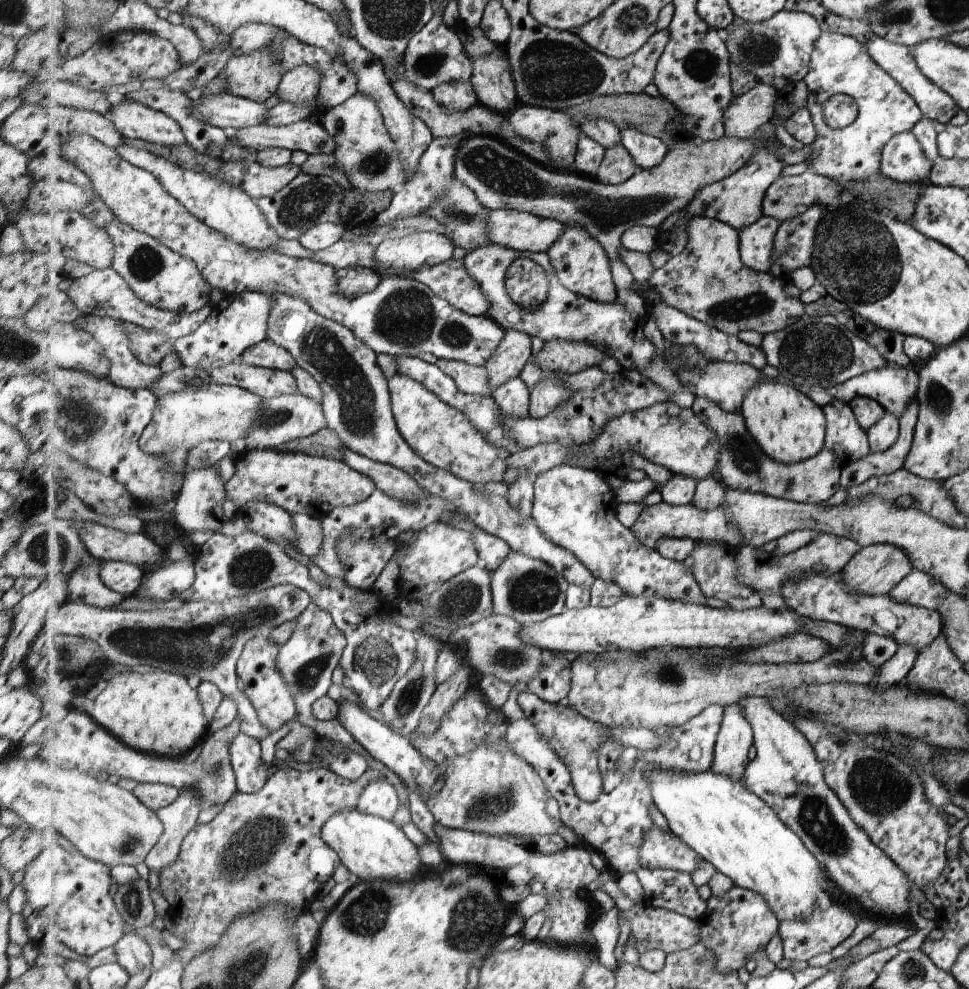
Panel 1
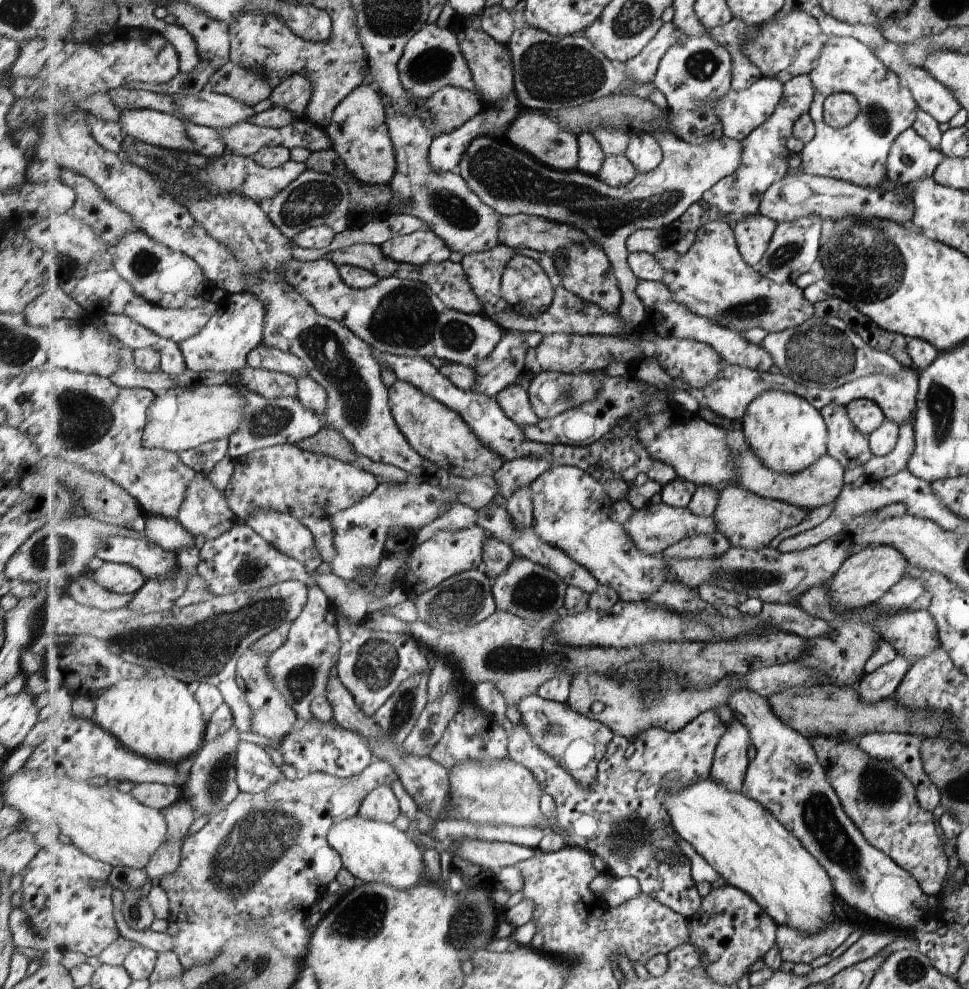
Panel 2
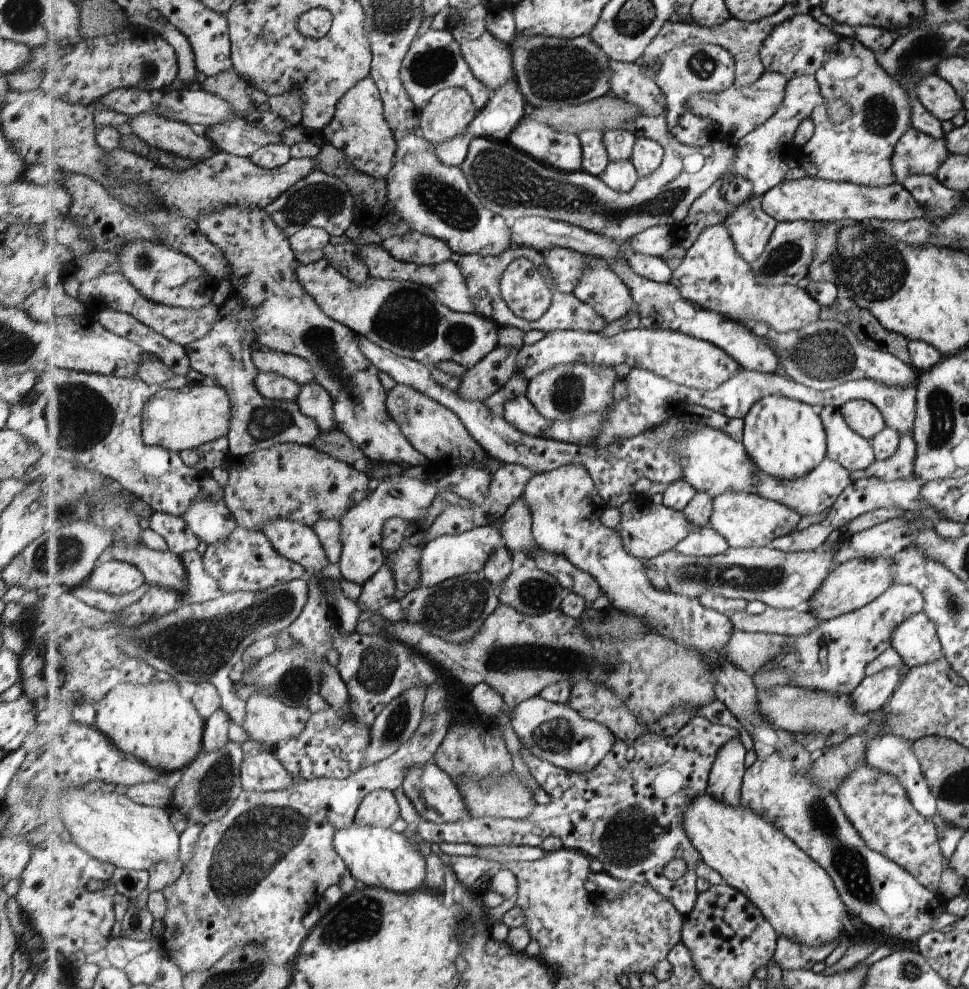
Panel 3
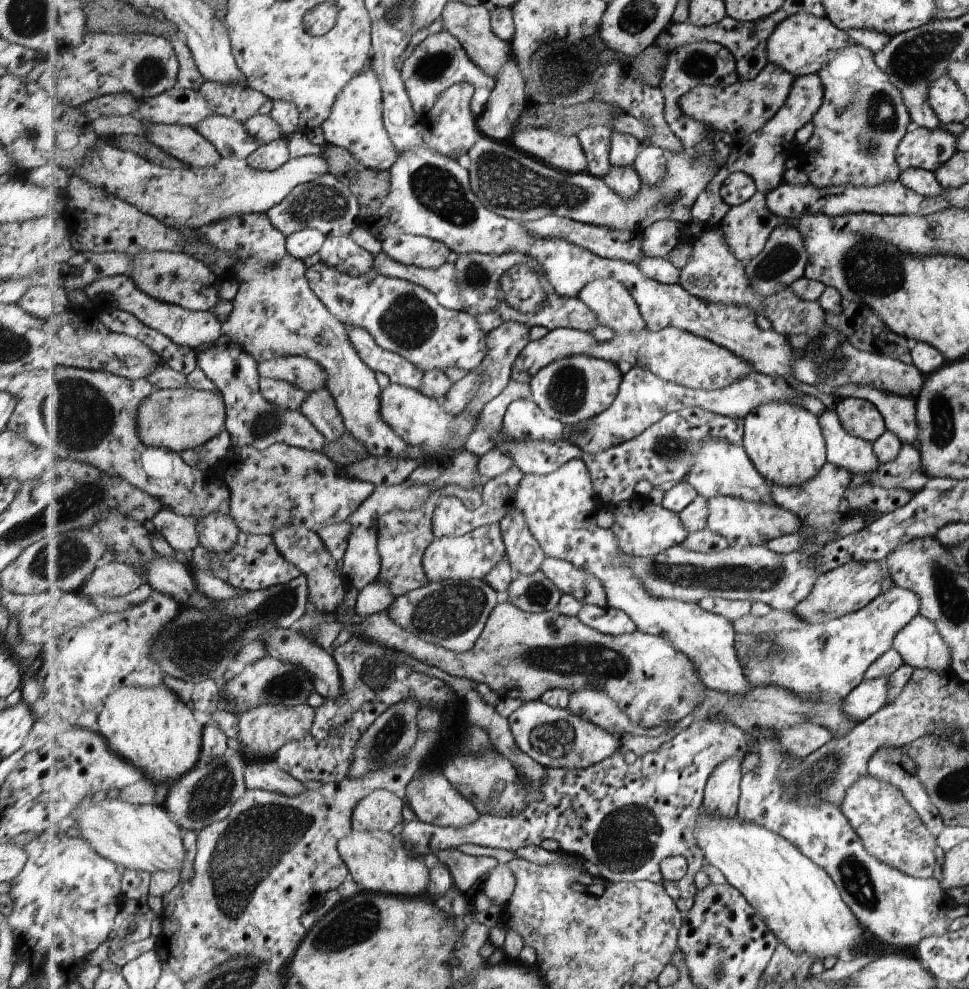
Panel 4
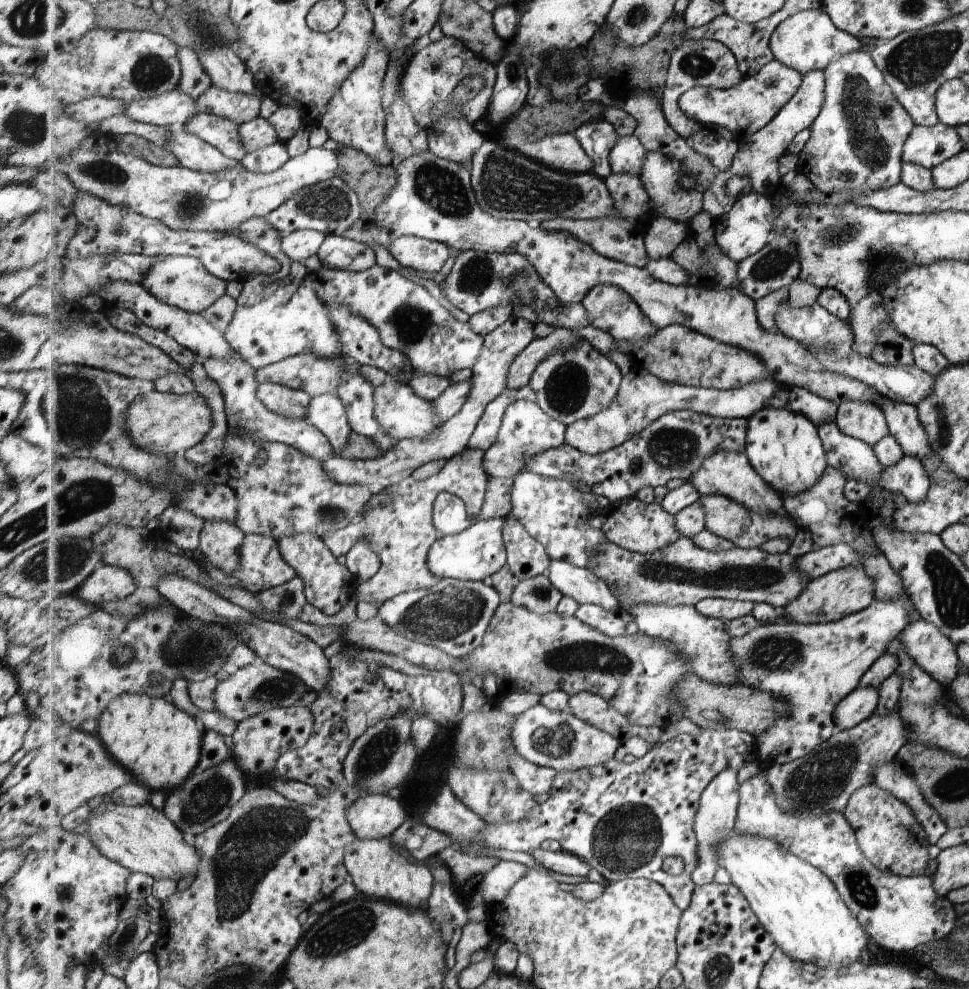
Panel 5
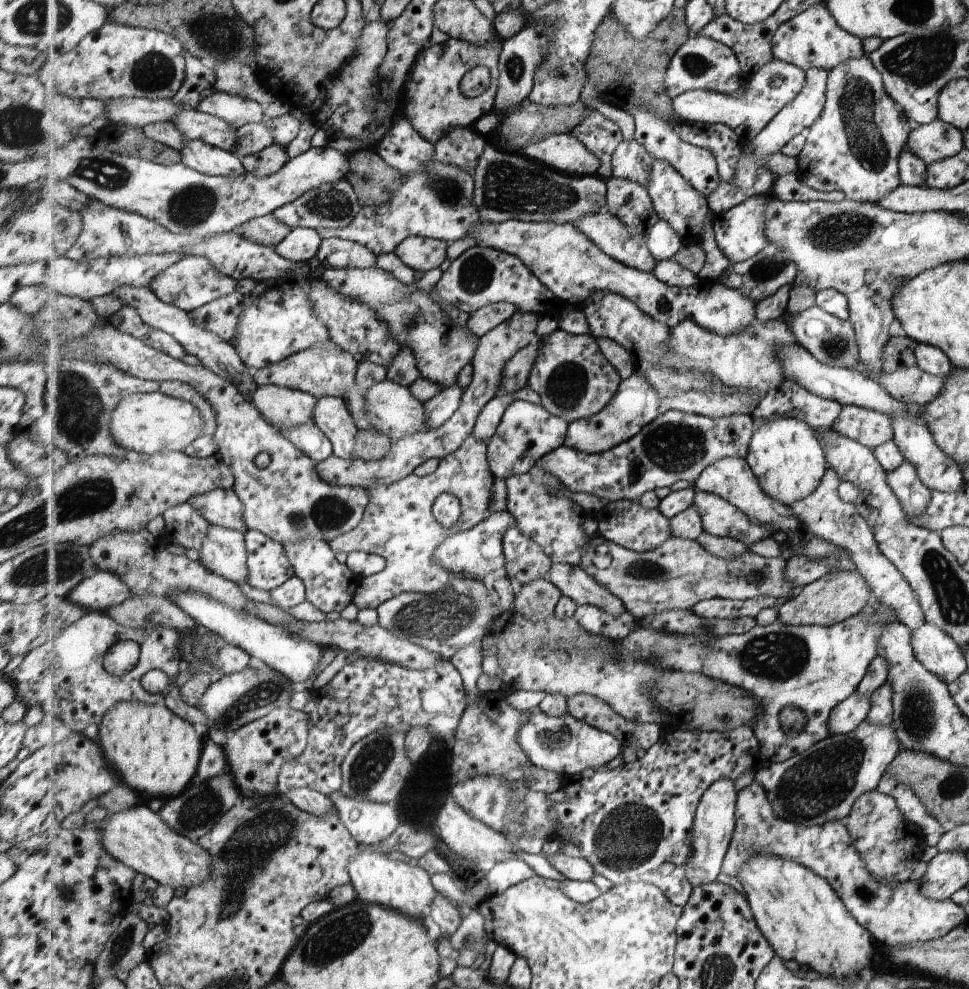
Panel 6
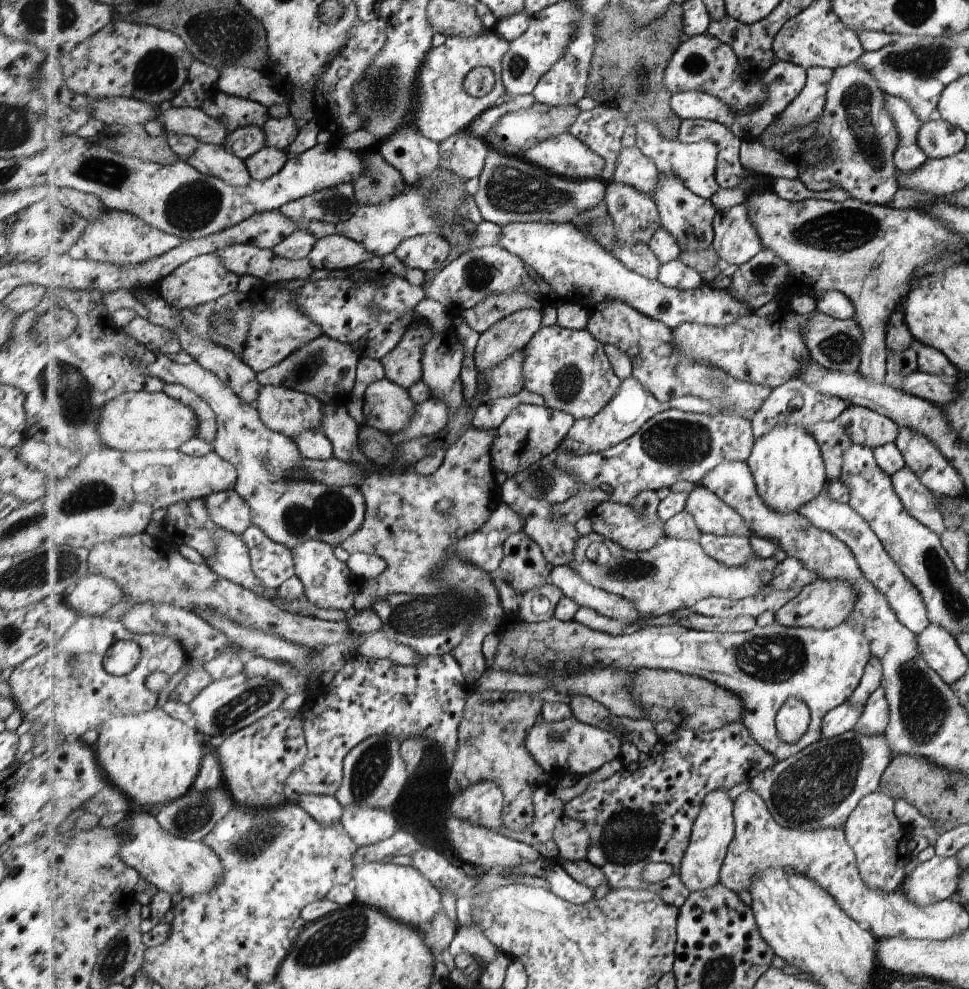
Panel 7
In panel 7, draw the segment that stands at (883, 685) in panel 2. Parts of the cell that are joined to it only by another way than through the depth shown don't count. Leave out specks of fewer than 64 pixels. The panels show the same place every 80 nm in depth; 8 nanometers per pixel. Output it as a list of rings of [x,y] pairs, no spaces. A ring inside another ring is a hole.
[[[850,702],[843,703],[841,706],[834,708],[823,718],[821,727],[822,738],[834,739],[844,735],[846,732],[853,732],[862,712],[863,707],[856,707]]]

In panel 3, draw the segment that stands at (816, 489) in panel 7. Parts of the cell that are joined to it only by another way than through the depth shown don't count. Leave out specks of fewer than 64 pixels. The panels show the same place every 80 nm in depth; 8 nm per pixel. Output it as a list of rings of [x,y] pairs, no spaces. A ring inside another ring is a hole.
[[[769,396],[757,402],[744,420],[744,444],[750,458],[770,476],[794,480],[813,472],[828,458],[827,432],[819,410],[787,396]]]

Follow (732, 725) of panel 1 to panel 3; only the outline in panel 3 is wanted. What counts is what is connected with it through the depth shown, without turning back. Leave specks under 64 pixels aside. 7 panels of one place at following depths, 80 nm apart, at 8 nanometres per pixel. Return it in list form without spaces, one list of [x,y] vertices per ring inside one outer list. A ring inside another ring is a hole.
[[[741,736],[729,740],[721,748],[719,756],[710,773],[709,792],[715,800],[721,800],[731,806],[739,806],[742,802],[742,786],[747,768],[745,768],[745,746]]]

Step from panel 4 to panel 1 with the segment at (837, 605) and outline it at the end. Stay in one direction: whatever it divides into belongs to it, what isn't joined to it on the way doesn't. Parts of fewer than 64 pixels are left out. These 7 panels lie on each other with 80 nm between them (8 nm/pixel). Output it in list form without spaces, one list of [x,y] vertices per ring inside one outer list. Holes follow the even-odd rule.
[[[873,544],[863,547],[842,572],[843,582],[850,594],[878,596],[890,594],[891,588],[894,588],[905,576],[910,575],[911,571],[910,558],[901,548],[895,548],[891,544]]]

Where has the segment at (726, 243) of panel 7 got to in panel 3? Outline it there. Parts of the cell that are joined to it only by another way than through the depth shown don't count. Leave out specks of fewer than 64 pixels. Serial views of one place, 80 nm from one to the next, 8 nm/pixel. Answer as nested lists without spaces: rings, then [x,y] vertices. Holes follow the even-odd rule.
[[[762,196],[747,200],[724,223],[739,255],[747,263],[755,263],[765,253],[778,228],[778,221],[762,208]]]

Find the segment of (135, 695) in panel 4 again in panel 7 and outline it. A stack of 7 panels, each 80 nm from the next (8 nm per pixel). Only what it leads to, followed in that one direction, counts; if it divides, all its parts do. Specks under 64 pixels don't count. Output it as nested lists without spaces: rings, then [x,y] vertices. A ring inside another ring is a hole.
[[[154,708],[141,714],[111,718],[104,728],[99,730],[93,744],[100,767],[109,782],[126,794],[133,809],[148,810],[155,804],[166,805],[176,801],[193,788],[205,756],[205,746],[197,742],[197,733],[194,726],[172,717],[164,708]]]

